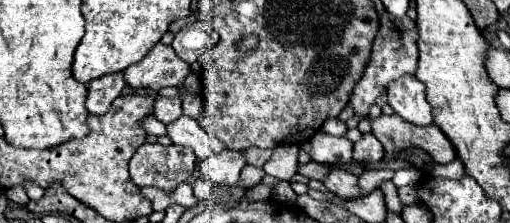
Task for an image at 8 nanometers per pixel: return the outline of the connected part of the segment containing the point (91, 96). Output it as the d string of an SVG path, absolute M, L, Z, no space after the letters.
M123 72L119 74L107 74L103 78L95 78L87 84L87 110L91 114L105 114L111 106L111 102L123 92L125 78Z

